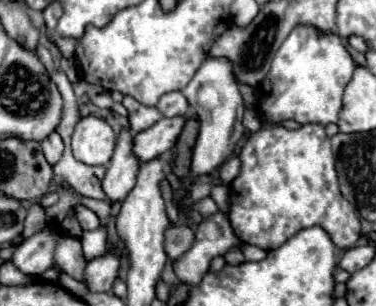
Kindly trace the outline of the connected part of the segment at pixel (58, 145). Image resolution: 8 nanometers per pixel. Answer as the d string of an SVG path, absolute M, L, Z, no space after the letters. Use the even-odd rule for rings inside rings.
M53 132L51 136L47 136L43 142L41 142L41 148L43 148L43 154L47 158L47 162L53 166L59 162L61 154L63 154L63 142L59 138L57 132Z

